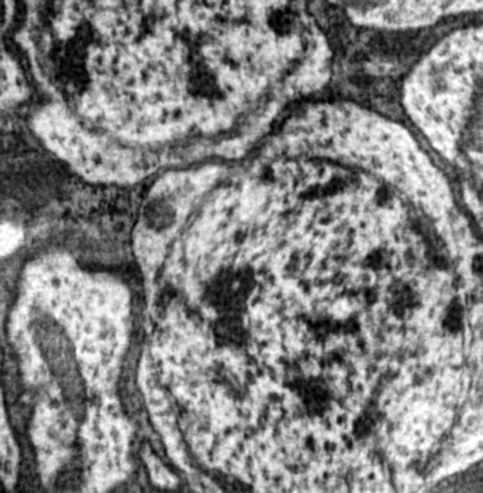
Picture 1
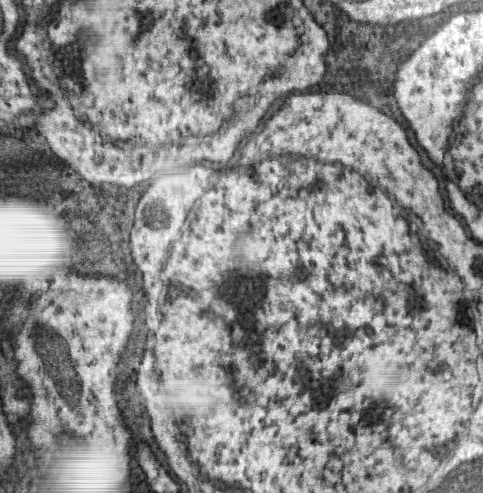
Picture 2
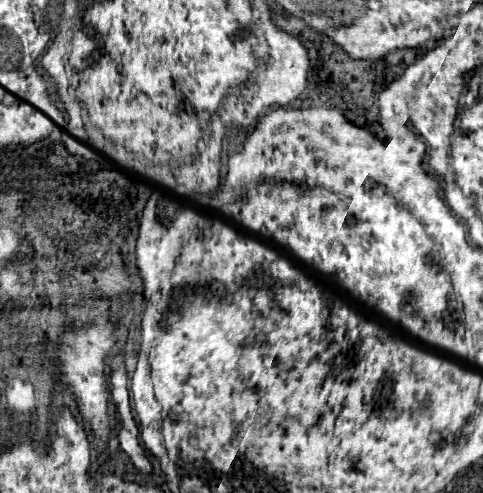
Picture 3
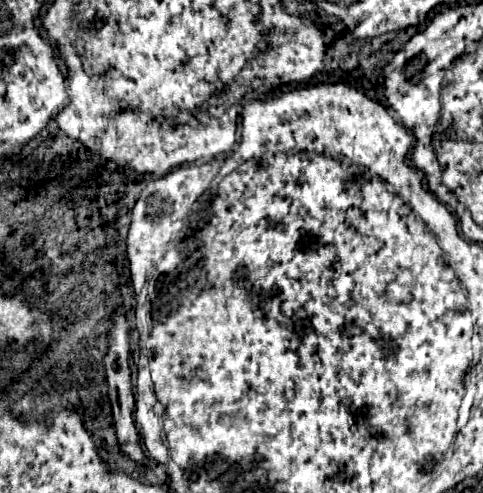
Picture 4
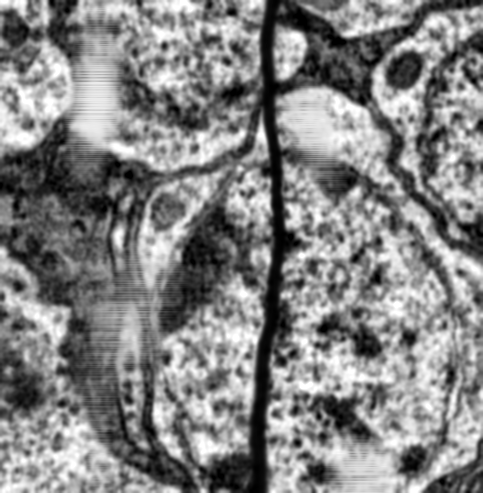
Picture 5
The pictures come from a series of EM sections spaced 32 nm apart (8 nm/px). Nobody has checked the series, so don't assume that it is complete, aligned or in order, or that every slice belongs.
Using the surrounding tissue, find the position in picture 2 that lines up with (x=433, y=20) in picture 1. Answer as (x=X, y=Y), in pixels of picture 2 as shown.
(x=437, y=7)

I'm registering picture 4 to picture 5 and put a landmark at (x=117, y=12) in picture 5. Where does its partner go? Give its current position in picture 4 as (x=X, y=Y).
(x=104, y=4)

